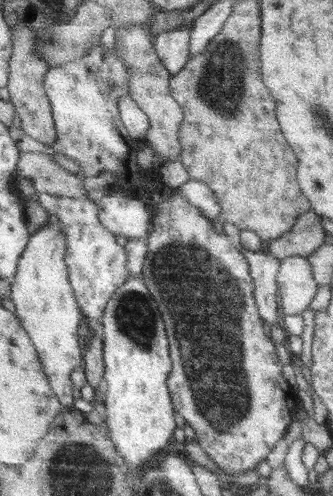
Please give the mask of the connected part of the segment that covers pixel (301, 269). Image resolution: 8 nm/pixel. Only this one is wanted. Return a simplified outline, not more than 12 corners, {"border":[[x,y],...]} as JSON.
{"border":[[307,257],[283,258],[282,315],[301,315],[316,294]]}

